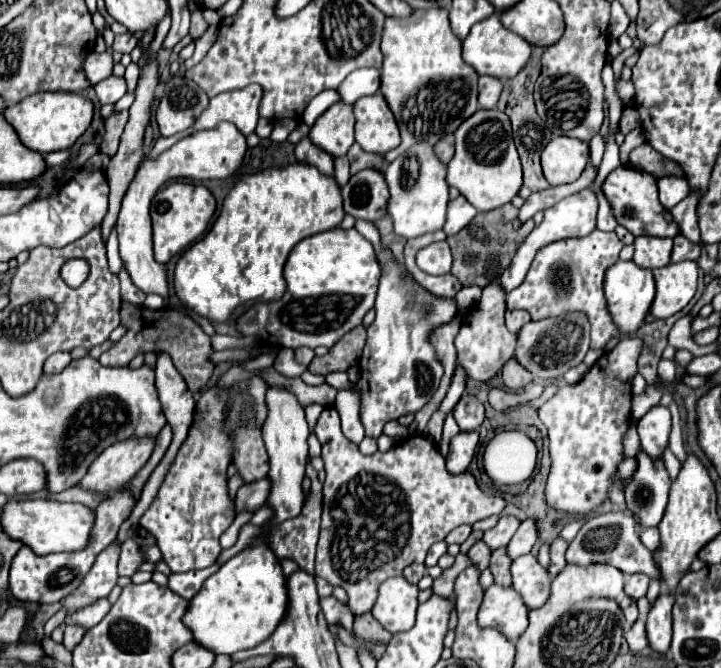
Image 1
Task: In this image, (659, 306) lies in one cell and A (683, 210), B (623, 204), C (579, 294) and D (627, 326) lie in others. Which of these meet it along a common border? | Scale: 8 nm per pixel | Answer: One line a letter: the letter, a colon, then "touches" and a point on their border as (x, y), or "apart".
A: apart
B: apart
C: apart
D: touches (654, 291)

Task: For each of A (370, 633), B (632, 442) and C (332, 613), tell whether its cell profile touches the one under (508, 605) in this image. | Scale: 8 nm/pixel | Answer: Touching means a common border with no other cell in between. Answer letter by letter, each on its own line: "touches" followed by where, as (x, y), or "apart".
A: apart
B: apart
C: apart

